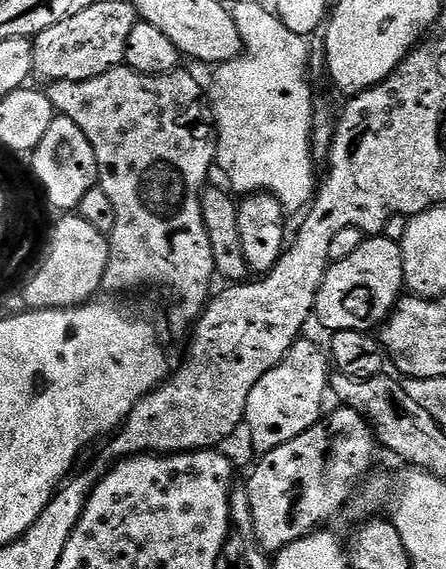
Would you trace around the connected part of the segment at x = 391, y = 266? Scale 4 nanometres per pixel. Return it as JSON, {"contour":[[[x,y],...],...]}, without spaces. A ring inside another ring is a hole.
{"contour":[[[382,236],[368,237],[346,260],[332,262],[317,292],[314,317],[319,318],[327,332],[336,330],[362,330],[371,332],[382,327],[399,305],[404,293],[403,247]]]}

